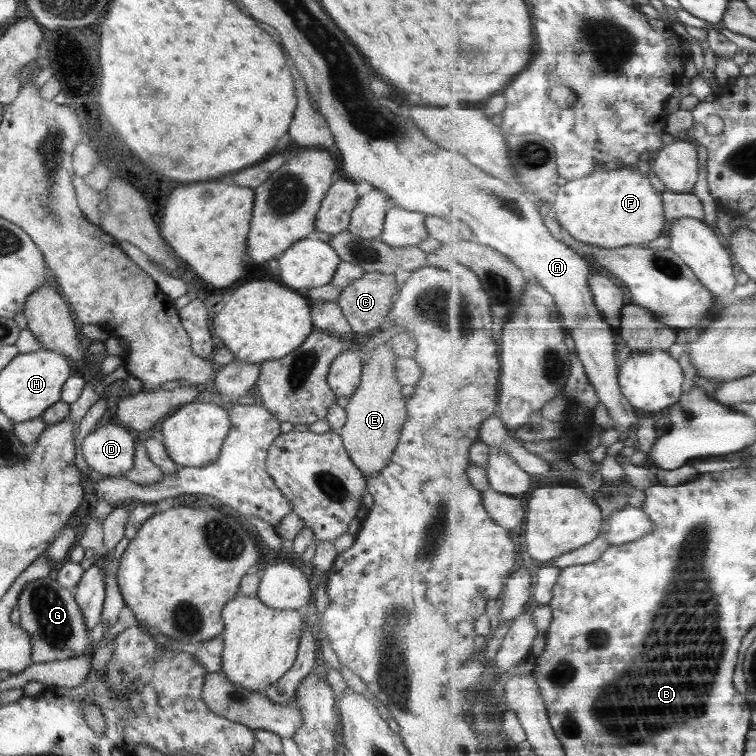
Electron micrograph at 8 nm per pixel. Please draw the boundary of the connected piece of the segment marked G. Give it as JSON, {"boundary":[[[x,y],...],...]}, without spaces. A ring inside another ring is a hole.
{"boundary":[[[42,577],[26,584],[18,597],[19,625],[30,635],[32,664],[66,660],[86,654],[91,641],[74,591],[60,586],[56,579]]]}

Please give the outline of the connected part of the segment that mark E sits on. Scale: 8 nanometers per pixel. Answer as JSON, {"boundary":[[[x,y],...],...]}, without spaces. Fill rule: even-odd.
{"boundary":[[[391,333],[383,335],[382,345],[372,350],[368,361],[361,371],[358,389],[350,397],[344,408],[347,420],[342,429],[338,430],[343,448],[350,461],[366,477],[380,472],[390,461],[400,441],[401,430],[406,423],[406,399],[401,394],[402,384],[395,375],[395,360],[398,358],[387,339]]]}

